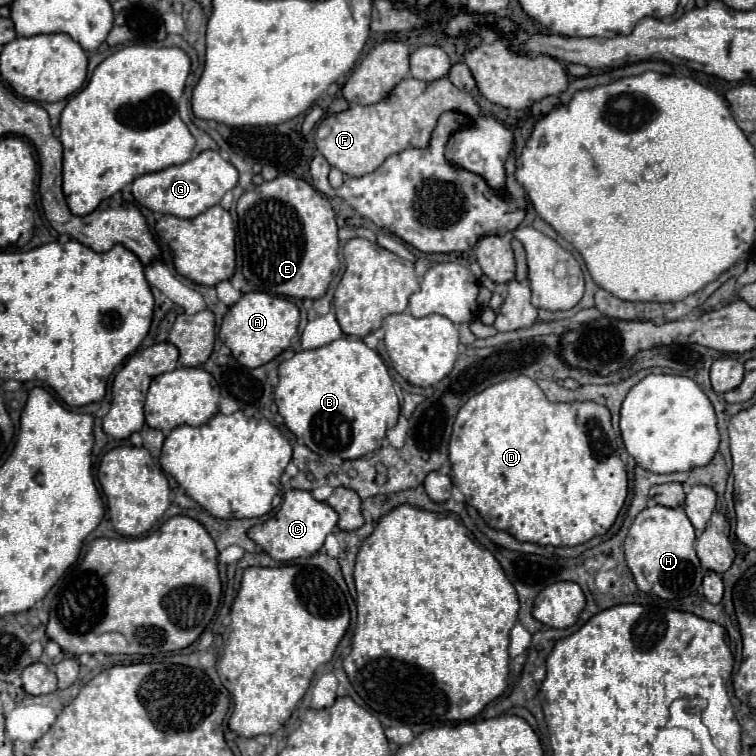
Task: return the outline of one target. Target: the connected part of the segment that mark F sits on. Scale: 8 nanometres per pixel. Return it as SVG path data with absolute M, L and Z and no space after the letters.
M405 78L399 82L393 92L371 106L349 106L347 110L327 116L317 132L315 146L327 158L327 162L339 168L347 176L365 176L379 168L383 160L391 154L397 154L407 148L425 148L431 142L431 132L437 126L437 120L443 112L457 110L465 112L471 118L481 118L481 108L473 96L465 90L459 90L449 82L449 78L439 78L425 84L423 92L417 96L417 80Z

